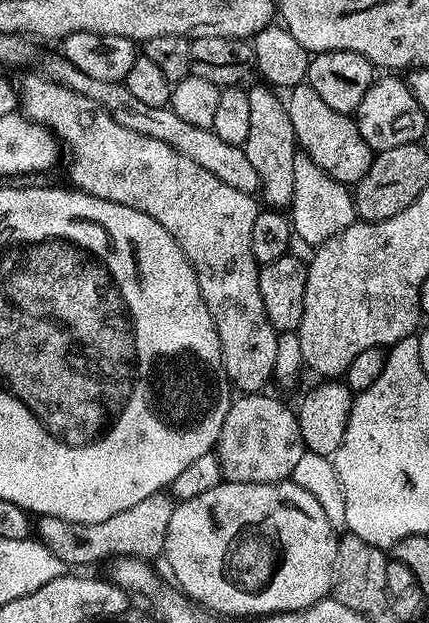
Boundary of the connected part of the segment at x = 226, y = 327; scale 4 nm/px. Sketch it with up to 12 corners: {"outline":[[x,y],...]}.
{"outline":[[57,83],[23,111],[76,190],[175,237],[230,384],[264,392],[279,333],[251,253],[258,200]]}

